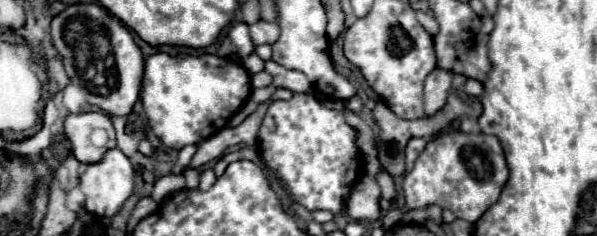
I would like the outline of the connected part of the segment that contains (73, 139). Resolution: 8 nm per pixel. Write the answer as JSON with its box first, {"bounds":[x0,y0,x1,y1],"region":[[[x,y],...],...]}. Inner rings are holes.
{"bounds":[65,112,115,164],"region":[[[87,112],[87,114],[69,114],[65,118],[65,136],[71,142],[73,156],[81,164],[95,164],[101,162],[105,152],[115,148],[115,130],[111,120],[101,112]],[[101,130],[105,140],[95,142],[93,134]]]}

